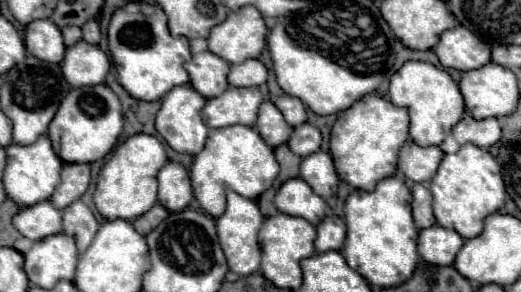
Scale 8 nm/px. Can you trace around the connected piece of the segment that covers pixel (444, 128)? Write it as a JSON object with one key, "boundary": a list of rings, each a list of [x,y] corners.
{"boundary":[[[407,61],[399,71],[393,73],[389,85],[389,99],[399,107],[409,109],[409,133],[411,139],[421,147],[441,145],[445,135],[459,123],[465,111],[465,101],[459,91],[459,85],[451,79],[445,69],[439,69],[425,61]]]}

